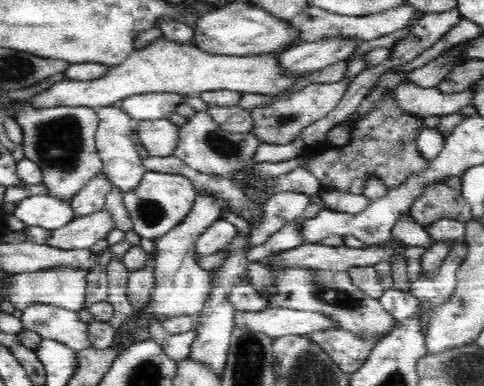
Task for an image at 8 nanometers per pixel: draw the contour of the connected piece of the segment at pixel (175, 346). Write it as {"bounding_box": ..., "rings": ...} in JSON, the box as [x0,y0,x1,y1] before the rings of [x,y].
{"bounding_box":[147,319,195,362],"rings":[[[152,319],[150,325],[147,325],[153,340],[164,347],[164,352],[180,362],[181,358],[188,358],[191,343],[195,338],[195,329],[190,329],[184,333],[173,334],[164,331],[164,327],[158,323],[157,319]]]}

